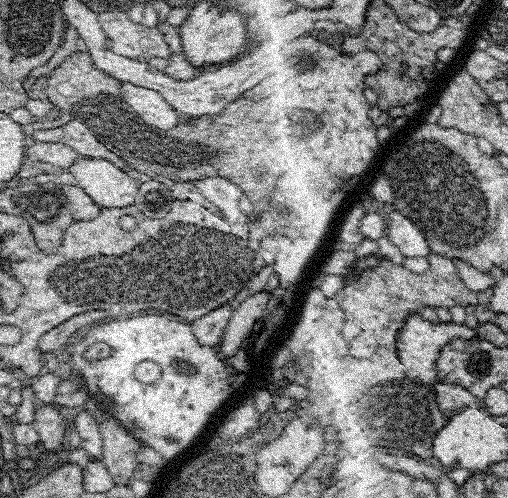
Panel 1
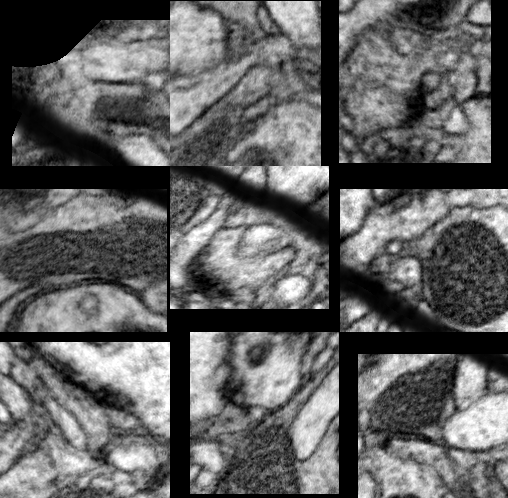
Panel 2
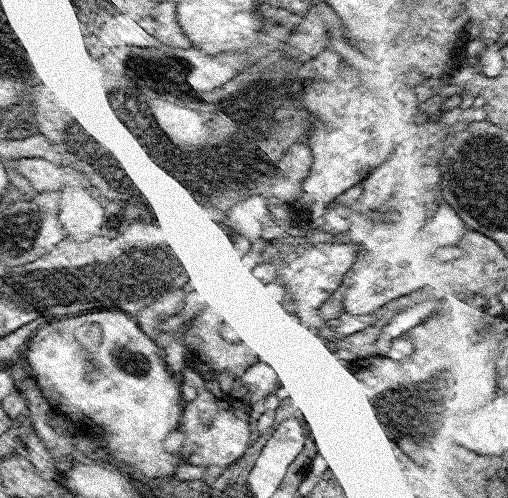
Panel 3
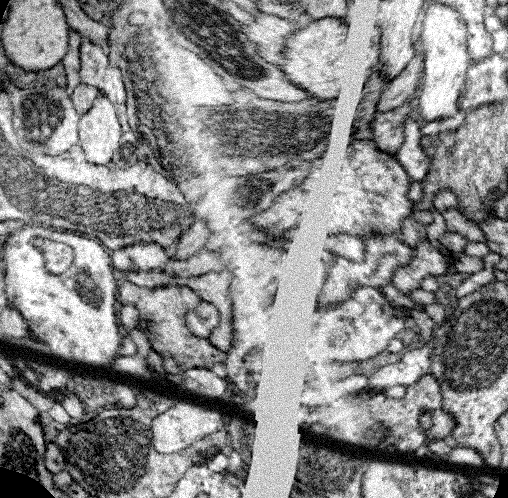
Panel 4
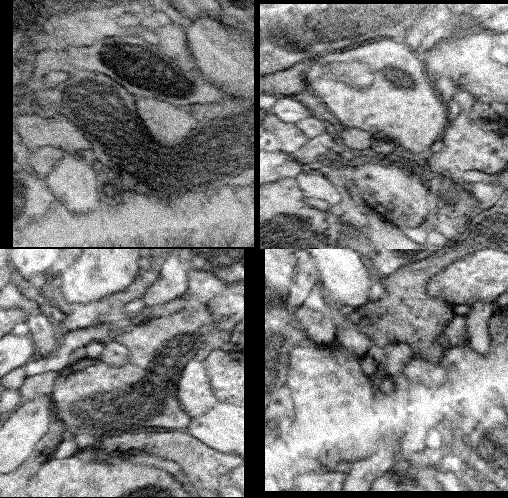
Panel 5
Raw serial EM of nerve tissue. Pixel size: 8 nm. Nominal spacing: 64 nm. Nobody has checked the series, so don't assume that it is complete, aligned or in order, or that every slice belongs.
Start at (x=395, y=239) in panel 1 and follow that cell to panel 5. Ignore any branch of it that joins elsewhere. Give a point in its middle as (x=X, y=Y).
(x=171, y=284)

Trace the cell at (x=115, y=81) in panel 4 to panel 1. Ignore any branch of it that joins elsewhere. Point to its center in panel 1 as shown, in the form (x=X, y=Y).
(x=63, y=157)

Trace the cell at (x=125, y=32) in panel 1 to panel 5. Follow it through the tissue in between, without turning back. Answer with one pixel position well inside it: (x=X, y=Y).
(x=82, y=29)

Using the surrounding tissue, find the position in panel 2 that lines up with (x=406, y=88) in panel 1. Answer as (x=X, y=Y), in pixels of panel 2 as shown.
(x=387, y=112)

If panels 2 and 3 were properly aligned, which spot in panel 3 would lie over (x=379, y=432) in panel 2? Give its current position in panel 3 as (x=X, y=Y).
(x=389, y=426)

